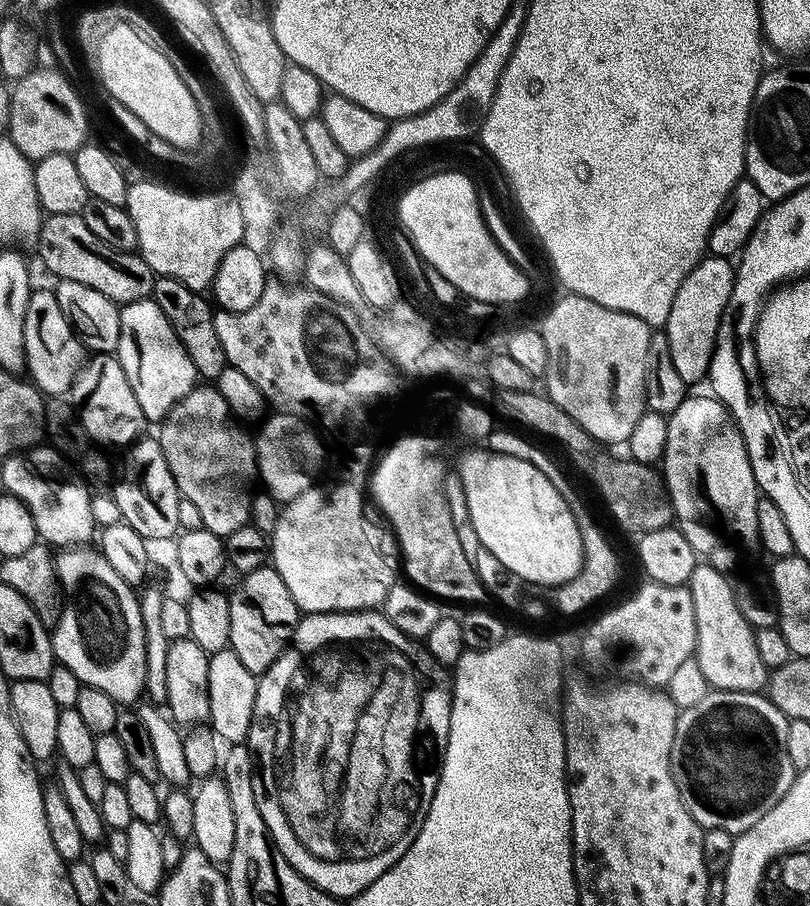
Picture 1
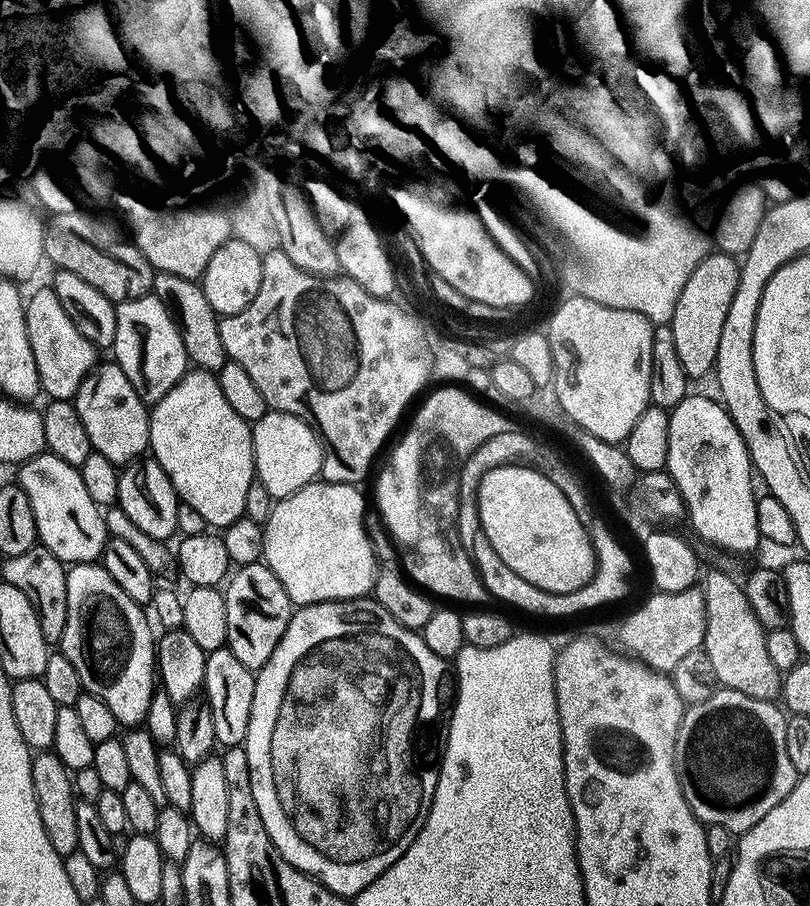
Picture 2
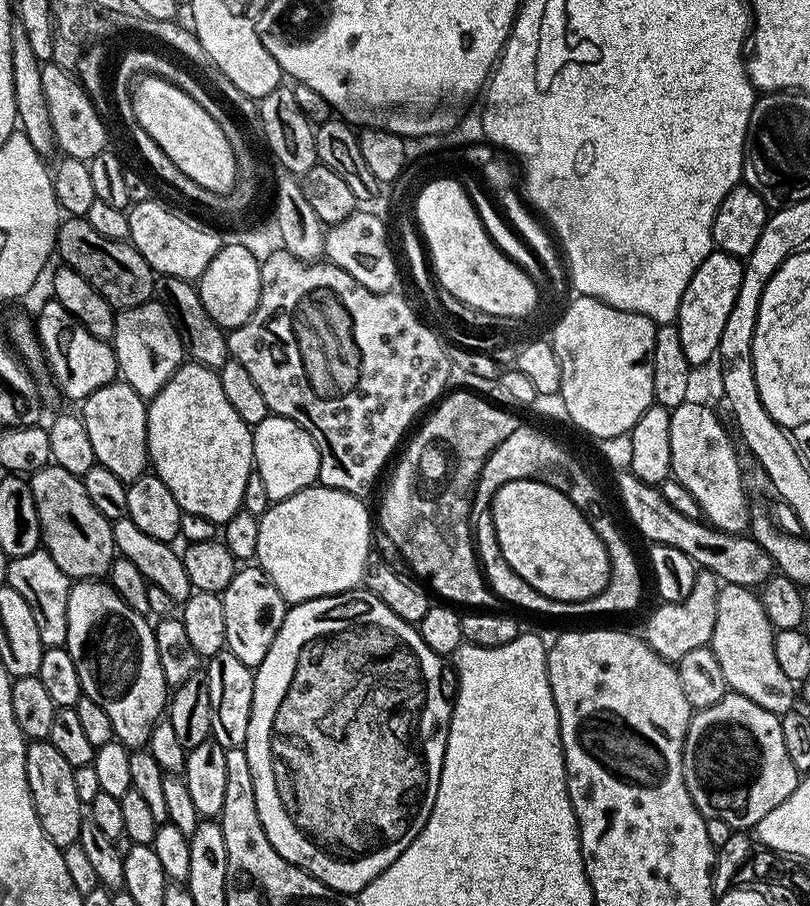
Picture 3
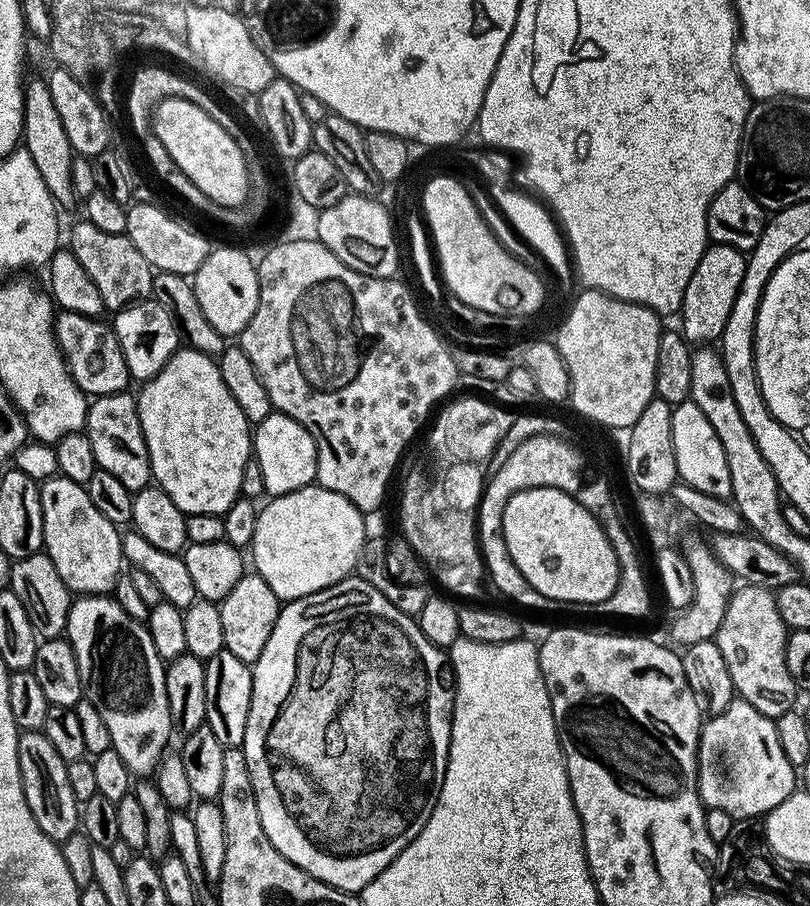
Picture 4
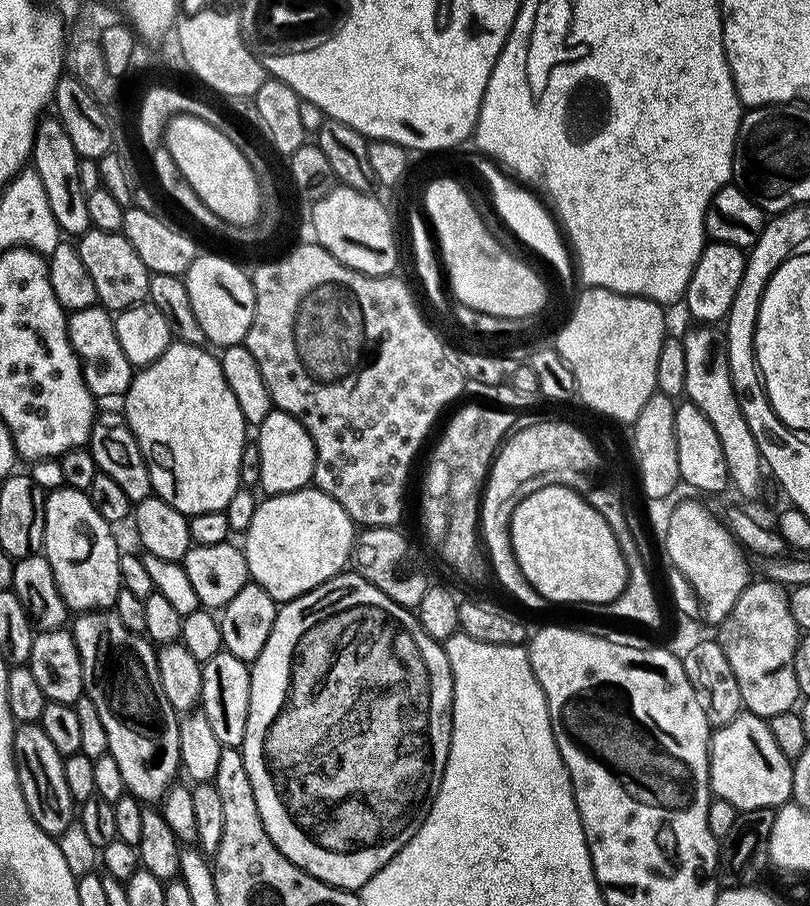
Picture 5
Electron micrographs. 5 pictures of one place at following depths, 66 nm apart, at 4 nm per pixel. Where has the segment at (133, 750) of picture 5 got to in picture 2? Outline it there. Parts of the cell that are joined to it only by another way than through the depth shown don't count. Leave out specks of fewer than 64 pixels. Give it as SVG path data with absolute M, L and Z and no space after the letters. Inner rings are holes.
M99 563L74 564L67 573L68 613L59 651L77 671L81 689L94 694L94 698L106 706L121 737L147 731L156 691L162 687L154 628L140 613L143 611L129 603L124 593L102 575Z

